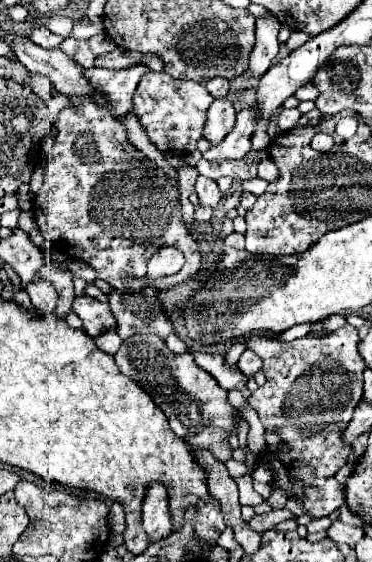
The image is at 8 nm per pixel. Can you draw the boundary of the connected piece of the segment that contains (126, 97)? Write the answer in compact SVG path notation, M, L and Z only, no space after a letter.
M138 64L128 70L104 70L104 68L88 68L84 72L90 86L104 94L104 98L112 104L114 114L118 118L126 116L132 110L132 94L138 86L140 76L144 76L148 66Z

